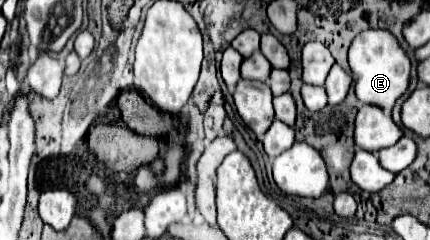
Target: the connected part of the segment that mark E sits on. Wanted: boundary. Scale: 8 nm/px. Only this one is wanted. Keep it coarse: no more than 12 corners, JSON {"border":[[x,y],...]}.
{"border":[[389,30],[349,48],[355,94],[391,112],[411,58]]}

